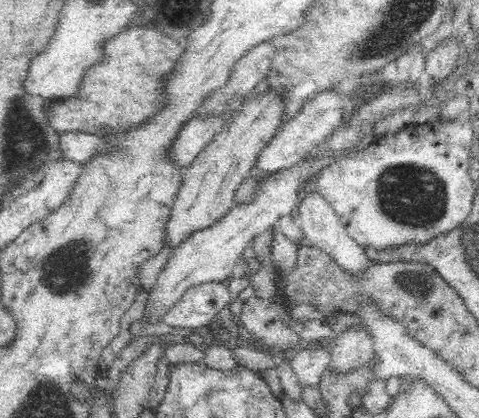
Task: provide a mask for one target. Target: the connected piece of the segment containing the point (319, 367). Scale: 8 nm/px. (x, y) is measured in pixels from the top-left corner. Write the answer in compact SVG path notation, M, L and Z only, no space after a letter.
M307 345L303 350L291 355L287 361L299 380L301 388L318 387L324 370L329 368L332 362L332 354L329 348L318 349Z

